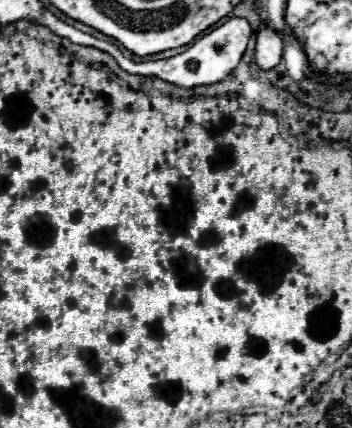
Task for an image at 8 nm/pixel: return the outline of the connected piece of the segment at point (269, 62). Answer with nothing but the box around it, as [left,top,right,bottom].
[256,28,282,70]

